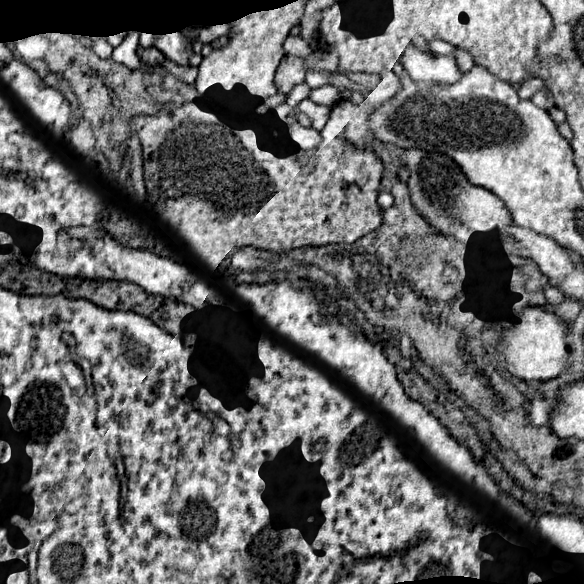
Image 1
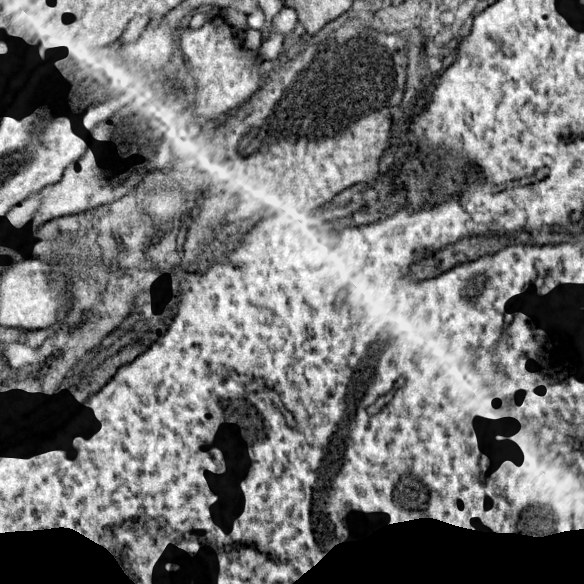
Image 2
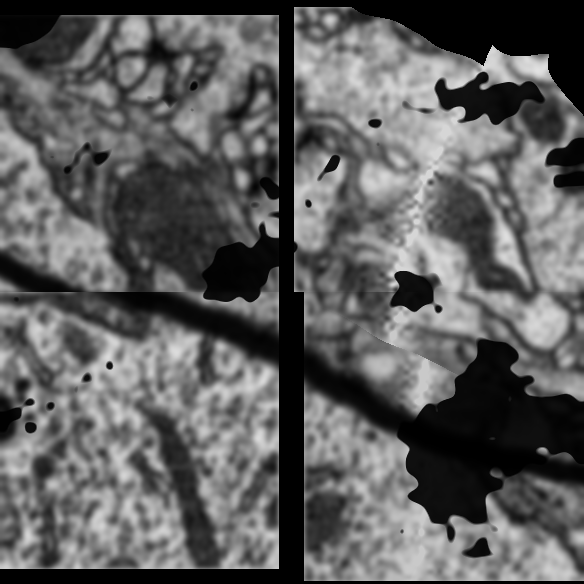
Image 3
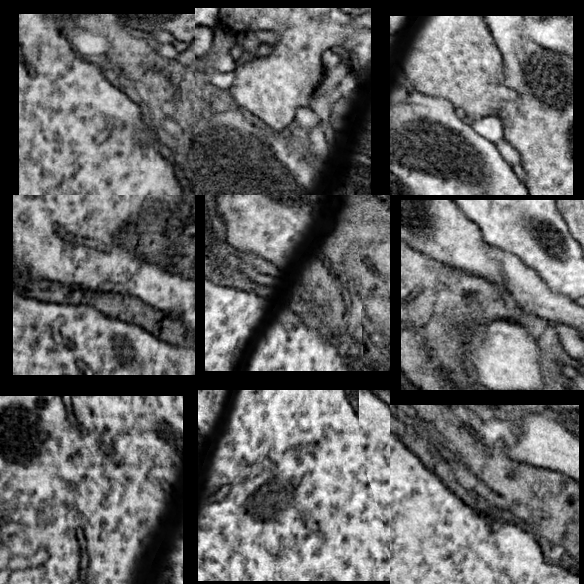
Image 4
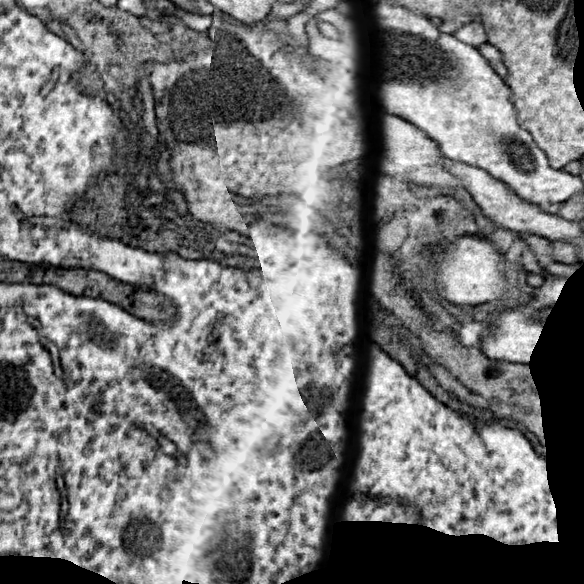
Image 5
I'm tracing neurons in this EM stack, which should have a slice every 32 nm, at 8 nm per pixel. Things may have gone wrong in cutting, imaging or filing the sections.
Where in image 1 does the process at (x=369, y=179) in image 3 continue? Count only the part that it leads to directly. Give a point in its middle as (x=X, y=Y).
(x=424, y=66)

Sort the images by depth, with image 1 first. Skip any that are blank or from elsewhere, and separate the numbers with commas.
1, 5, 4, 2, 3

